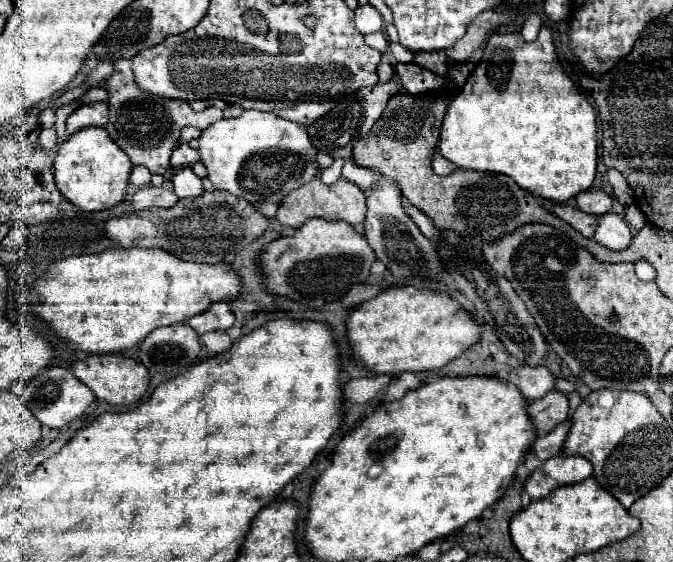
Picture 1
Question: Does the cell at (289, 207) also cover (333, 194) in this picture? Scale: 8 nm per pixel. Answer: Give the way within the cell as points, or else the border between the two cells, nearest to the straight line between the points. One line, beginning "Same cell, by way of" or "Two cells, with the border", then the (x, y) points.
Same cell, by way of (311, 204)

